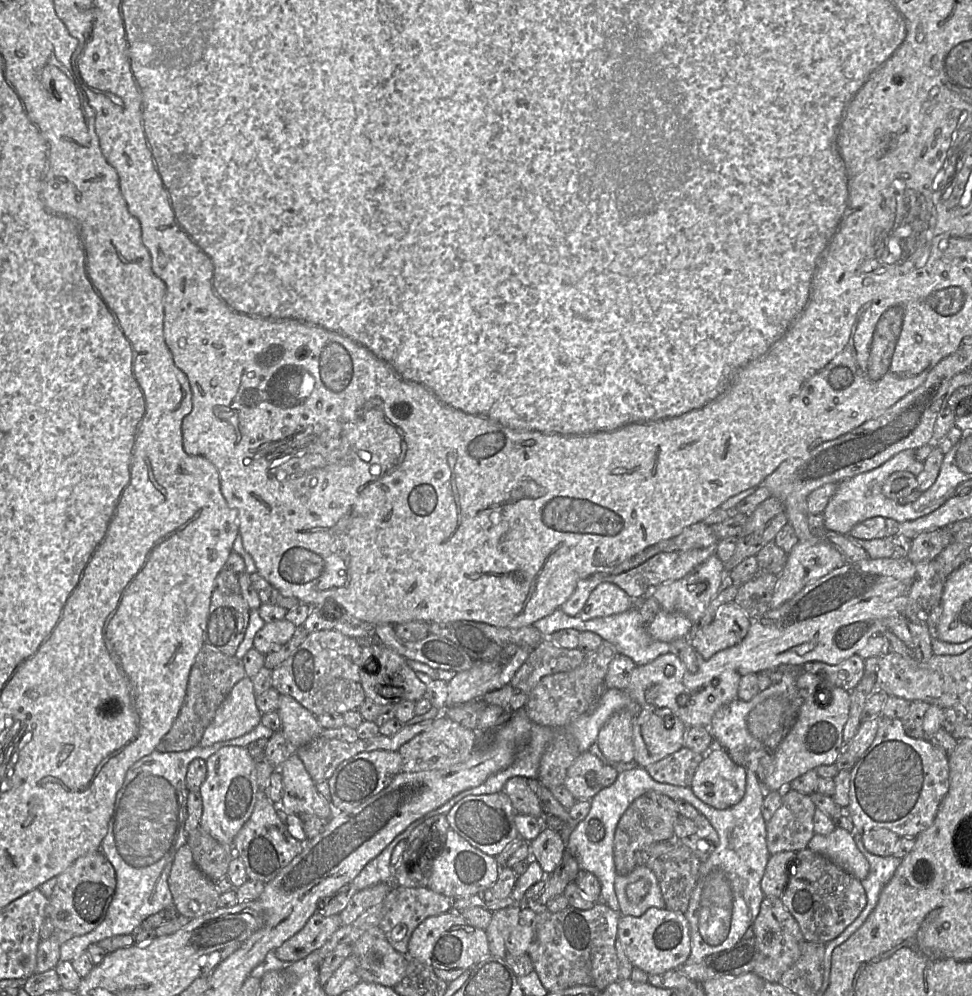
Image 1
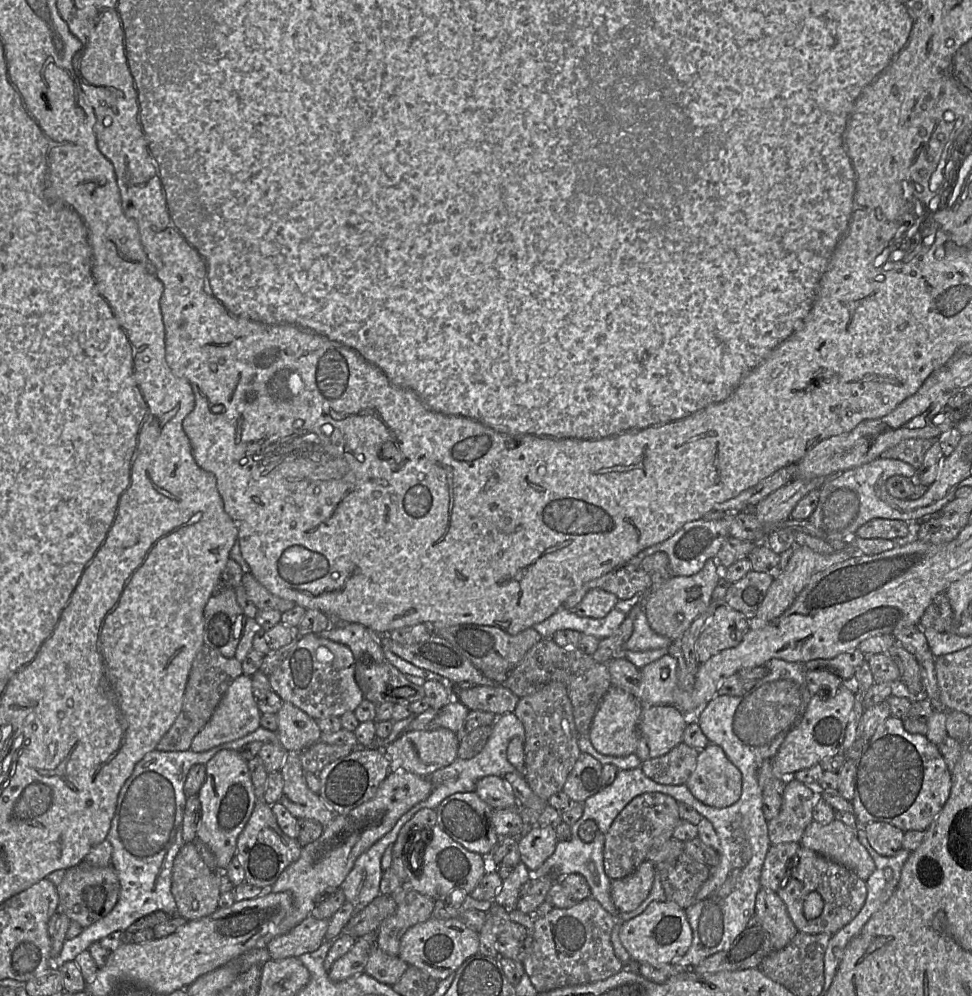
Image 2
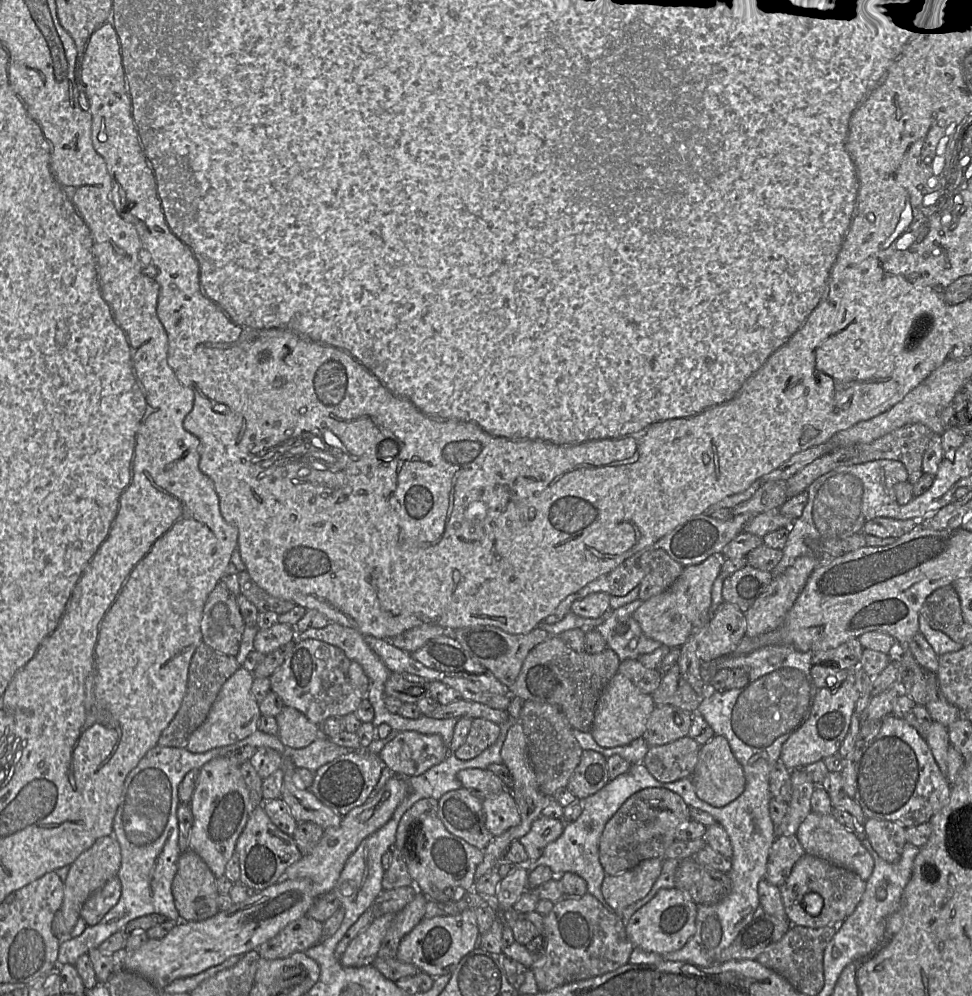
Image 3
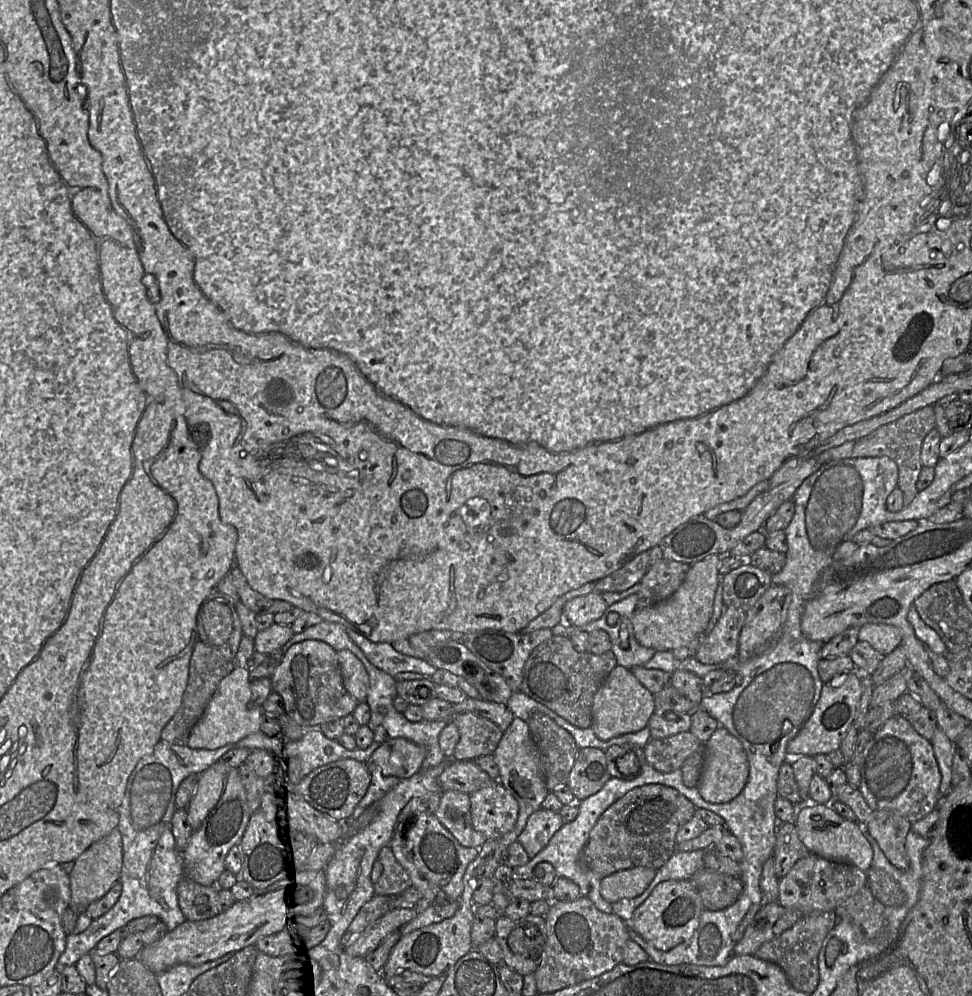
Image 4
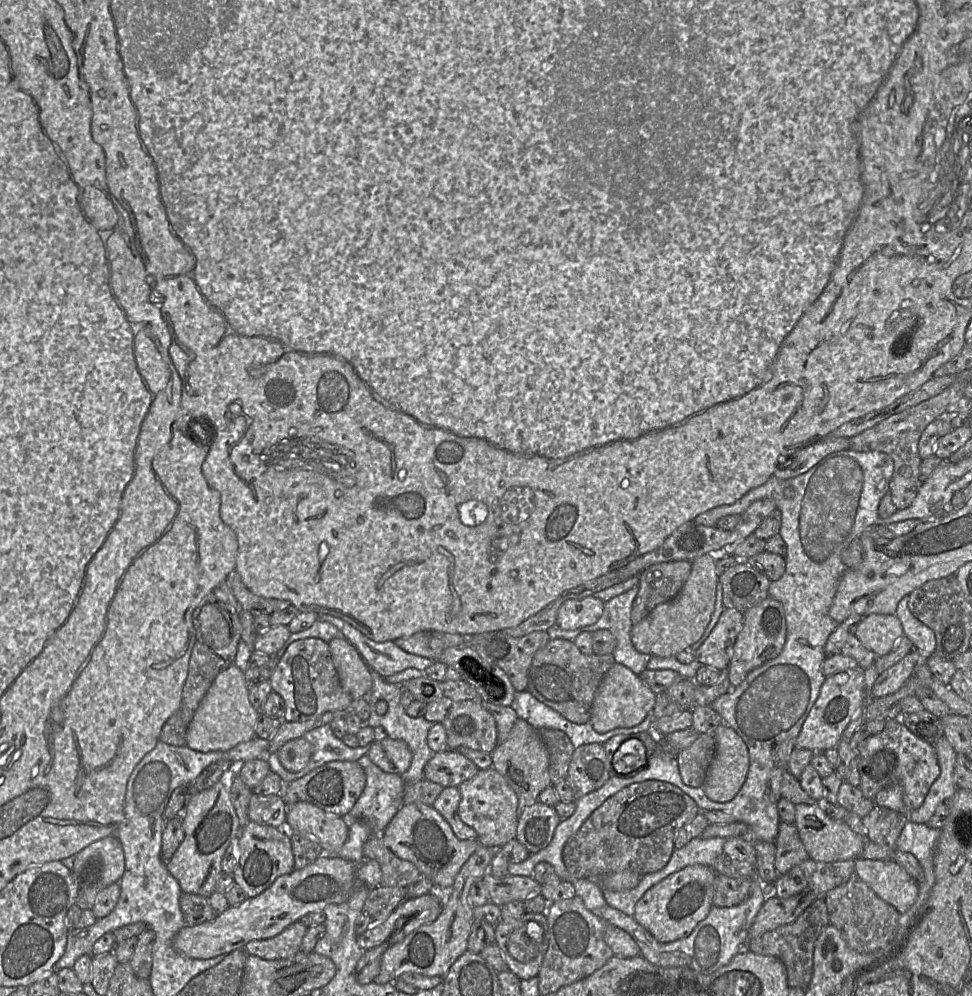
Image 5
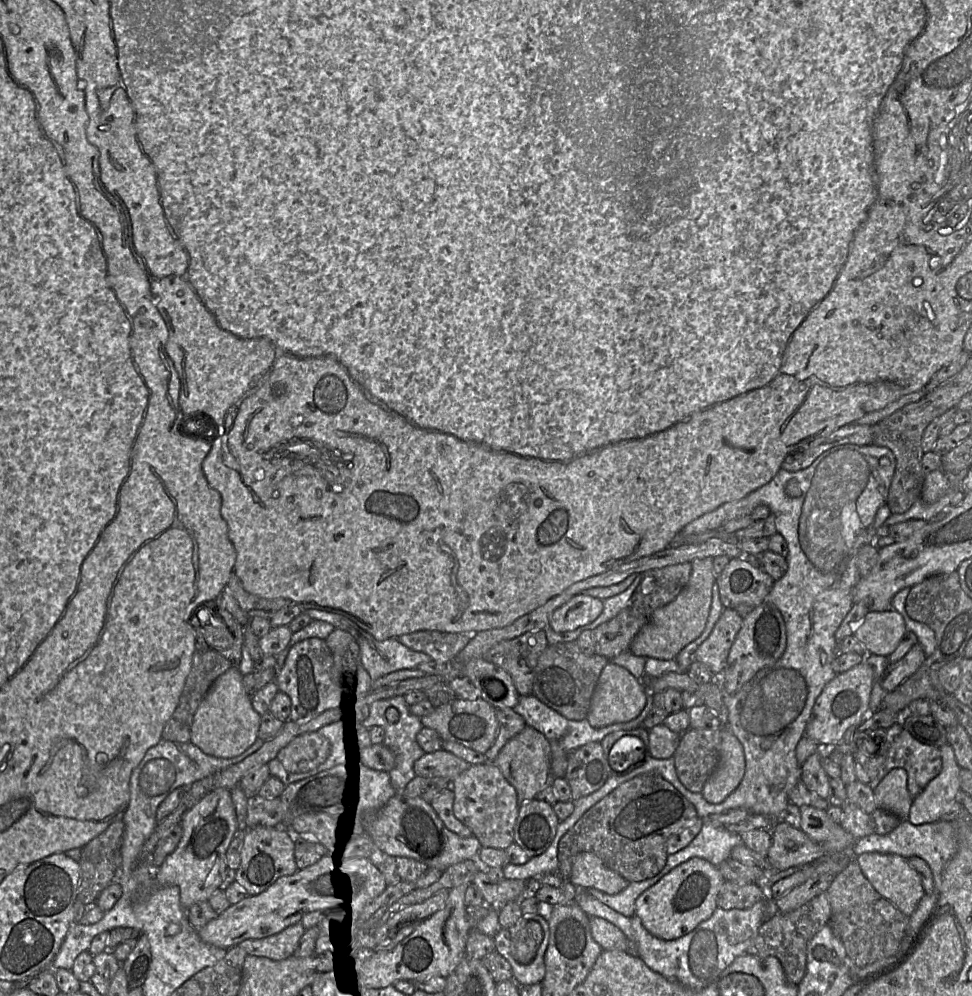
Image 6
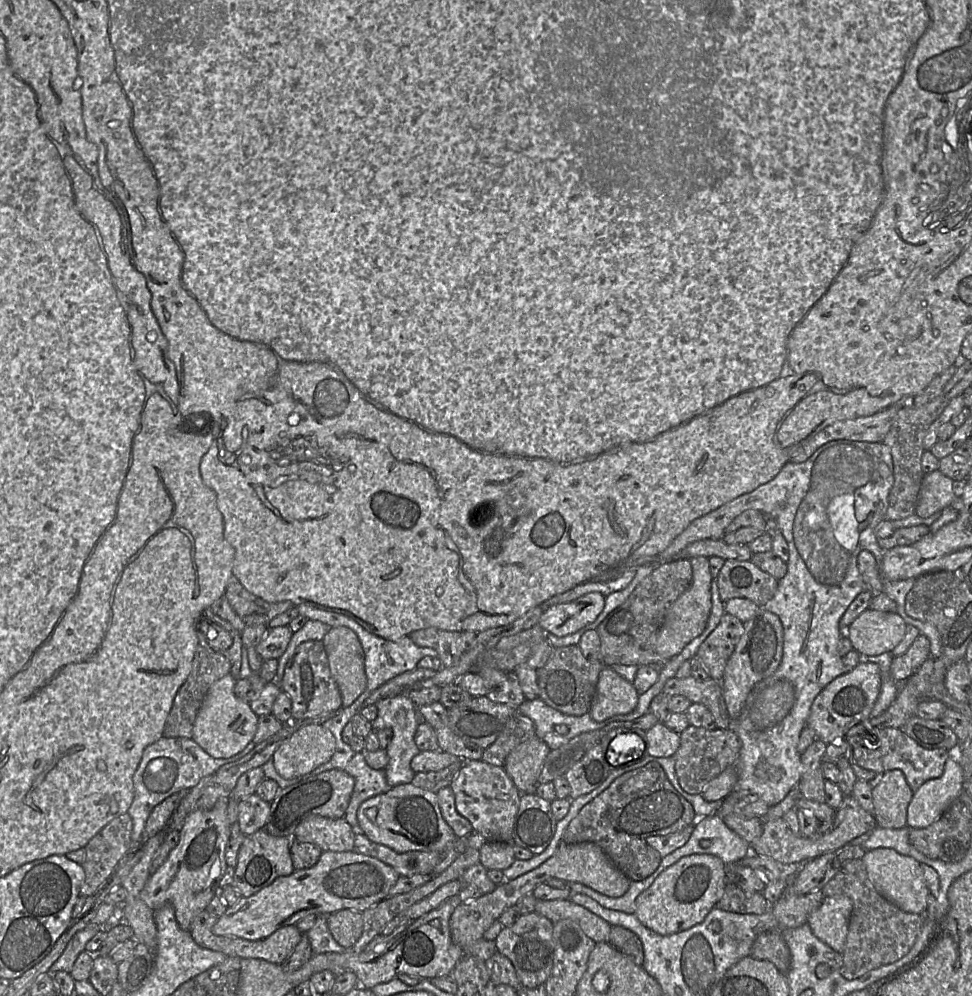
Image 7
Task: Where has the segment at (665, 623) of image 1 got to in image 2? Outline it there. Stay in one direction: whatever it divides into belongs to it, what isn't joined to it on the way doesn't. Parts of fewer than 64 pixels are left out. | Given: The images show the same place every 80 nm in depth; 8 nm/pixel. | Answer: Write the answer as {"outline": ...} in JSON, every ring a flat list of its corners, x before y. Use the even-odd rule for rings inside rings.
{"outline":[[641,610,634,621,634,630,630,639,621,647,617,658,624,658,626,651,646,651,668,648,672,641,654,632,648,624,645,610]]}

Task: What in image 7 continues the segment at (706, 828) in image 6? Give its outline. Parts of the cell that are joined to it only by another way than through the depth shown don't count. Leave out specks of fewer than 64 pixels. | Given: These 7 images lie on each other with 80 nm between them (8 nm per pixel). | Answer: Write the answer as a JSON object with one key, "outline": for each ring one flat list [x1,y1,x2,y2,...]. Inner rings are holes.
{"outline":[[718,814,699,817,693,827,686,844,662,858,659,867,651,875,663,872,682,857,692,854,717,856,727,866,741,863,751,852,750,844,732,831]]}

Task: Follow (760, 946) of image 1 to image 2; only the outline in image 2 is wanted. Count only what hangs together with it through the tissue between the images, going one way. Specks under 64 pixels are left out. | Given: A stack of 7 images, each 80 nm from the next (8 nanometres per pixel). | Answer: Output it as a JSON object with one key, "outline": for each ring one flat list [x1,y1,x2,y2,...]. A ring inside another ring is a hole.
{"outline":[[761,888,756,896,754,921,768,932,772,951,783,949,798,933,777,892,768,889]]}

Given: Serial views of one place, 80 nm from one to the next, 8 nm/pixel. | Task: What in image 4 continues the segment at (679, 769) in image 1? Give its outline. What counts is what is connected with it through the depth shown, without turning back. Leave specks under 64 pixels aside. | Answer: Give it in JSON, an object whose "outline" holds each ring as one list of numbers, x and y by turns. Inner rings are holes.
{"outline":[[690,731,663,739,651,738,644,748,646,762,655,770,670,773,681,768,684,761,703,744]]}

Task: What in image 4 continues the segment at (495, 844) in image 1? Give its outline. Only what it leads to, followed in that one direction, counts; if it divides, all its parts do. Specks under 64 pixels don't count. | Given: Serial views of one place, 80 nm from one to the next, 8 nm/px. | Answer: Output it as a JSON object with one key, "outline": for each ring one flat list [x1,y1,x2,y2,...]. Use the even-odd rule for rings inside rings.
{"outline":[[455,790,444,791,435,816,464,847,480,849,487,840,472,826,469,794]]}

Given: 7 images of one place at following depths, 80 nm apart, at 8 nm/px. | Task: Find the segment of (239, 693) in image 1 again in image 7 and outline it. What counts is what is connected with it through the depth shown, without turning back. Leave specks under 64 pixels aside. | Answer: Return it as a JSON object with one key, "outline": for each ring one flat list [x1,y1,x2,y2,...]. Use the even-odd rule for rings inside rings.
{"outline":[[231,674,215,681,208,689,194,721,192,739,213,758,228,758,241,752,257,730,258,716,249,703,236,697,235,682]]}

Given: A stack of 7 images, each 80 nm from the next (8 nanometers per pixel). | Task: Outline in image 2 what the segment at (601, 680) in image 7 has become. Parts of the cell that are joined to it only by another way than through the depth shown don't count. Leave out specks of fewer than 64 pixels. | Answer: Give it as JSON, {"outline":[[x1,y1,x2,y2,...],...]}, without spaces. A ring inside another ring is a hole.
{"outline":[[611,687,600,702,593,718,588,738,592,746,603,755,625,757,638,745,637,725,643,705,630,693]]}

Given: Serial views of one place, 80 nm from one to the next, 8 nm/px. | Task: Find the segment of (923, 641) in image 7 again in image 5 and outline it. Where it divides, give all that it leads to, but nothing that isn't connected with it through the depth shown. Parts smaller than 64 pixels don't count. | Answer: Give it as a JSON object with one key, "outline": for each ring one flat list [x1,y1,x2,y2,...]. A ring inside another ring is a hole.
{"outline":[[913,649,897,664,879,674,872,686,872,698,877,699,897,692,912,677,920,658,919,652]]}

